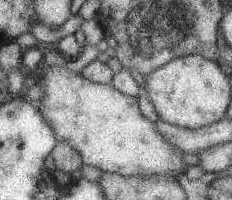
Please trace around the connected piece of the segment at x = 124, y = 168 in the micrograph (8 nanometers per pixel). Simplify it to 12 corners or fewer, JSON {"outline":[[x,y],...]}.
{"outline":[[54,67],[35,104],[83,163],[178,177],[136,98]]}

